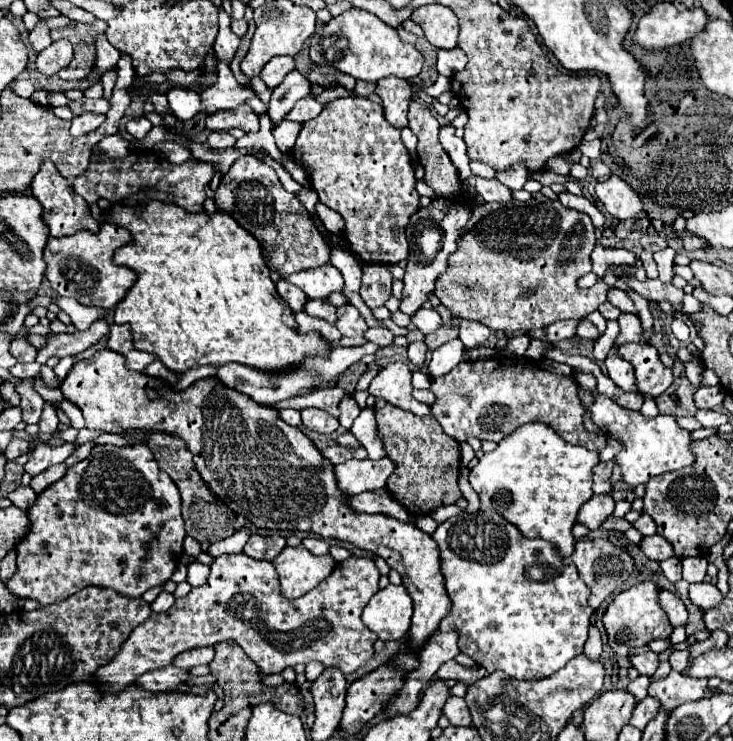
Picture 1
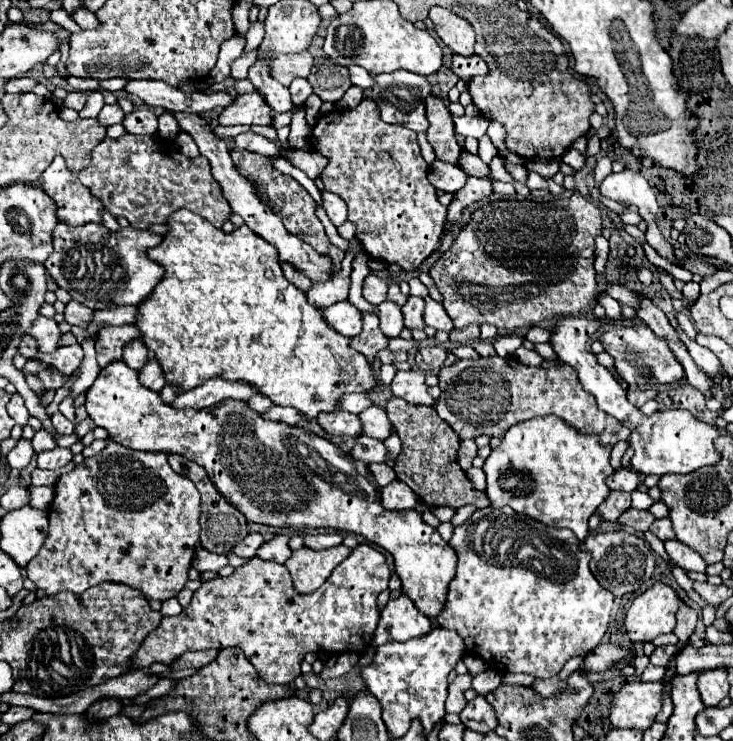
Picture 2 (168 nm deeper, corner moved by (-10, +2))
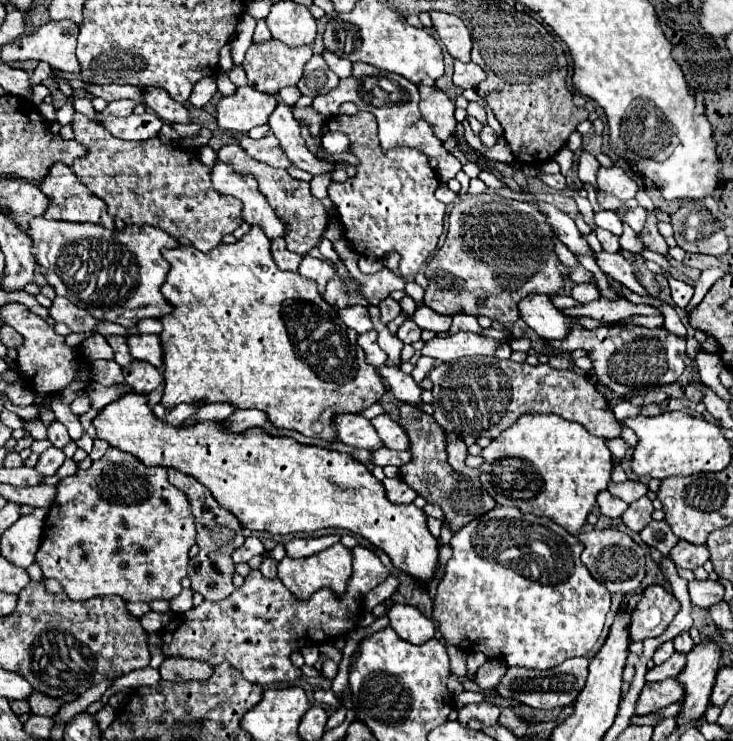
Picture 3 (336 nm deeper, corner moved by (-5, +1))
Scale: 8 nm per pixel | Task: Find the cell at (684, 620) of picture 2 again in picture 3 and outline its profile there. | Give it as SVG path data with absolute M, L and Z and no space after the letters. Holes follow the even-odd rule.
M687 632L679 634L673 642L675 642L675 650L677 650L679 654L689 654L689 652L693 650L693 646L695 646L695 642L689 638L689 634L687 634Z

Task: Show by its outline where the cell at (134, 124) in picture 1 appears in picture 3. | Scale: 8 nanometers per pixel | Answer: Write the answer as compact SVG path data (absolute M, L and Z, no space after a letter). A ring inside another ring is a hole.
M101 112L95 114L95 120L103 124L113 136L121 140L149 140L159 134L163 122L155 112L145 112L143 116L131 114L127 118L117 118L117 116L103 116Z

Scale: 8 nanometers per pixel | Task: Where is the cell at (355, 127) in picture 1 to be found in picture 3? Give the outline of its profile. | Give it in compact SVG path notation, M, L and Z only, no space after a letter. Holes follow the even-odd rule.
M357 112L355 116L339 114L327 124L331 130L339 130L349 138L353 154L361 162L355 178L343 184L331 182L329 186L329 198L343 224L343 236L361 256L383 258L389 252L399 252L399 274L411 280L437 248L437 240L443 234L445 204L435 198L439 178L429 166L429 156L401 146L383 152L375 116L369 112Z

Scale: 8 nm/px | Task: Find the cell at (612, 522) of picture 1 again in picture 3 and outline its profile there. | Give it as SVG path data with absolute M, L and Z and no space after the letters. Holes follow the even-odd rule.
M647 496L635 500L627 510L625 514L621 516L623 522L627 524L627 528L631 528L633 532L641 532L649 522L651 522L651 512L653 512L653 506L651 506L651 500Z

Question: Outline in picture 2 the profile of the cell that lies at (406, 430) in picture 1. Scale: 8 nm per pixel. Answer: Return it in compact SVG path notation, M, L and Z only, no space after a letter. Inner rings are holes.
M392 397L386 405L386 413L394 431L402 439L402 453L394 463L396 477L408 487L412 487L412 491L418 495L422 503L426 503L428 507L448 505L454 509L468 503L478 509L490 505L486 493L476 491L472 483L466 479L466 473L456 461L460 437L452 431L452 427L444 419L438 417L434 407L410 405L404 399Z

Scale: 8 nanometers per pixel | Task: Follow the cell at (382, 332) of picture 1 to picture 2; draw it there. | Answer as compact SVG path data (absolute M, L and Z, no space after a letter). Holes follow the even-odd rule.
M384 301L378 307L378 317L380 317L380 329L386 337L398 337L400 331L404 329L404 317L398 305Z

